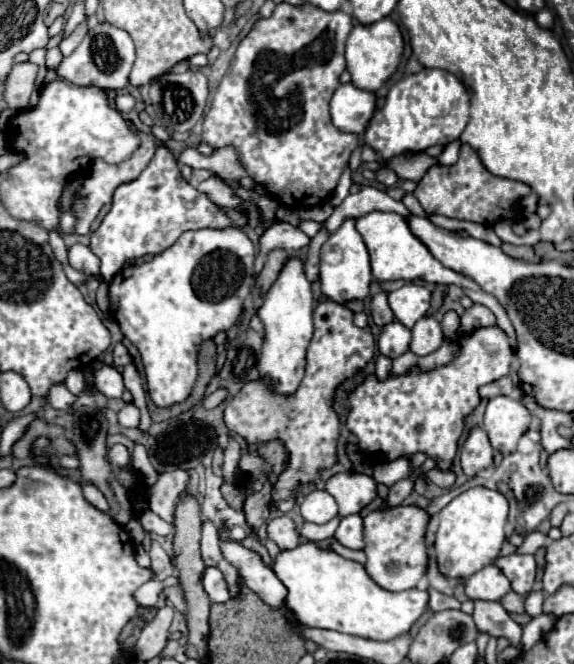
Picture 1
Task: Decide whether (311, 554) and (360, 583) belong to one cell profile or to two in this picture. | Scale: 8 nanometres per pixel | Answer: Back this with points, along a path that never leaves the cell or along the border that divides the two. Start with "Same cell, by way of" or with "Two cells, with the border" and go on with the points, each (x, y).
Same cell, by way of (336, 573)

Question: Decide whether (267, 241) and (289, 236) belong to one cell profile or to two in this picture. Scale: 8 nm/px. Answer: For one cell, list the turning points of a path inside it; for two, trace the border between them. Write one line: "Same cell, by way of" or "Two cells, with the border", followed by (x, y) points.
Same cell, by way of (278, 238)

